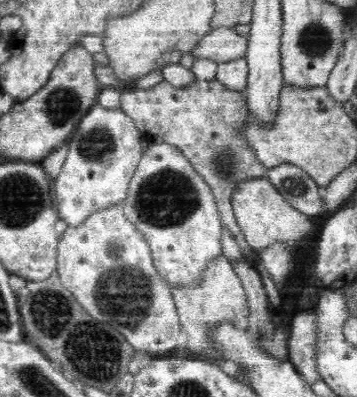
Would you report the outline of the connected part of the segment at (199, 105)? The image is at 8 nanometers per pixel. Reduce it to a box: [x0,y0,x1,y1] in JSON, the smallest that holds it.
[121,80,270,265]

